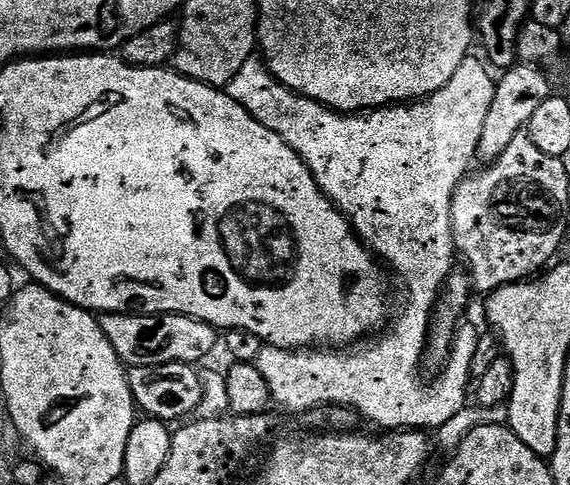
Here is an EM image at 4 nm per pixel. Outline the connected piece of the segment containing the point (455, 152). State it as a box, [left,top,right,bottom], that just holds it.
[224,57,495,429]

